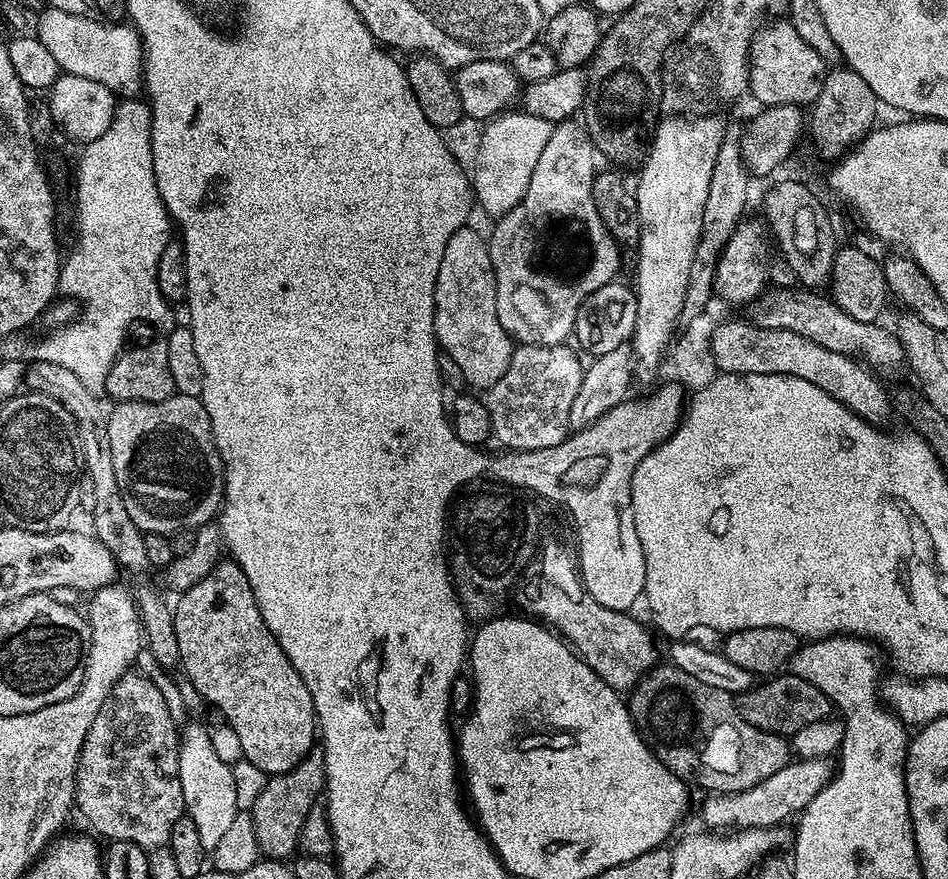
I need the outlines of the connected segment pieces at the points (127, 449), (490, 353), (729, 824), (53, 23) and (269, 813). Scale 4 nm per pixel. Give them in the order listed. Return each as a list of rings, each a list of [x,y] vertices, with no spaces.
[[[173,394],[167,396],[164,400],[133,400],[131,398],[125,399],[125,404],[120,404],[116,409],[111,409],[108,412],[108,433],[110,434],[110,458],[114,458],[114,474],[118,478],[118,486],[121,492],[132,496],[144,508],[149,508],[156,517],[153,518],[152,524],[157,533],[160,534],[179,534],[185,530],[192,530],[197,527],[196,520],[192,516],[184,516],[188,512],[188,508],[192,508],[200,500],[200,495],[204,492],[204,487],[212,480],[212,496],[216,502],[223,501],[224,499],[224,473],[223,471],[216,470],[212,476],[212,468],[208,465],[208,459],[213,459],[214,445],[212,442],[212,427],[210,426],[210,418],[206,414],[206,406],[200,401],[199,395],[192,394],[192,396],[179,396]]]
[[[471,226],[459,228],[446,242],[446,250],[442,254],[442,262],[438,266],[436,279],[436,342],[443,355],[454,360],[468,386],[487,390],[506,374],[506,366],[510,366],[510,358],[514,351],[514,341],[502,330],[498,322],[498,306],[496,305],[496,279],[490,262],[490,250],[485,233],[475,232]]]
[[[827,759],[800,760],[790,762],[778,774],[770,774],[766,782],[758,782],[745,792],[730,792],[716,794],[704,804],[700,816],[704,819],[705,829],[708,830],[739,830],[742,828],[772,828],[792,814],[799,814],[814,798],[814,794],[821,792],[834,775],[833,765],[828,765]]]
[[[49,7],[47,11],[39,13],[41,14],[40,25],[34,32],[42,46],[50,50],[51,57],[56,61],[61,73],[78,78],[88,78],[90,82],[98,82],[124,98],[136,98],[141,95],[144,83],[144,56],[142,42],[135,27],[123,28],[120,24],[103,24],[100,18],[95,18],[93,15],[78,16],[53,7]]]
[[[316,754],[305,756],[297,768],[273,775],[265,783],[250,809],[261,857],[281,862],[289,859],[287,856],[300,844],[300,830],[306,818],[313,815],[312,803],[316,796],[318,800],[323,787],[324,761]]]

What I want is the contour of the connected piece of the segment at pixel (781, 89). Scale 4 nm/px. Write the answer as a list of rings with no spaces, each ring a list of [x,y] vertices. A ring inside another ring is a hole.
[[[761,30],[756,33],[748,51],[748,92],[757,100],[760,106],[779,104],[795,104],[797,106],[811,105],[818,98],[822,90],[822,82],[826,75],[826,61],[820,57],[818,50],[810,46],[798,34],[791,30],[785,32],[767,32]]]

